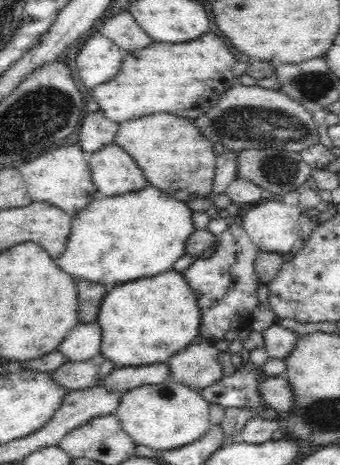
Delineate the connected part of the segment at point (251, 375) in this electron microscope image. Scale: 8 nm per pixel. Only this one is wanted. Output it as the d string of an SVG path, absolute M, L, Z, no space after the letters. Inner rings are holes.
M249 361L235 370L235 373L228 376L223 375L219 381L201 388L198 392L209 403L221 405L224 408L251 408L251 410L259 411L266 406L260 393L257 391L257 384L262 380L263 376L264 373L259 369L259 366Z

